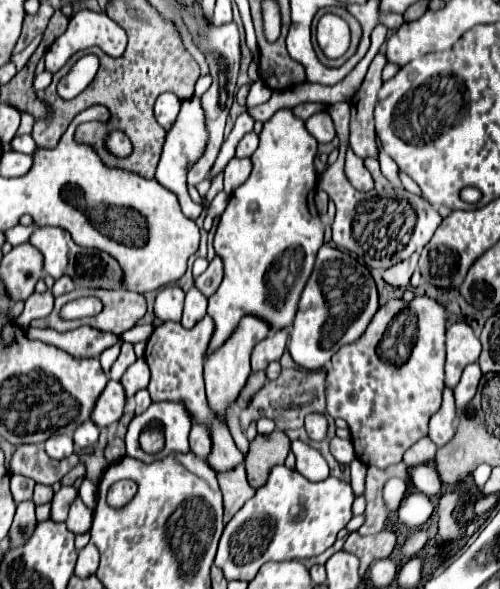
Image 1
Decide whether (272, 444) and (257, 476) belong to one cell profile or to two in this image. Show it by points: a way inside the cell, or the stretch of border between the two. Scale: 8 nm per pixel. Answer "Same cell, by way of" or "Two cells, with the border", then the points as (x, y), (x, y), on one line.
Same cell, by way of (262, 460)

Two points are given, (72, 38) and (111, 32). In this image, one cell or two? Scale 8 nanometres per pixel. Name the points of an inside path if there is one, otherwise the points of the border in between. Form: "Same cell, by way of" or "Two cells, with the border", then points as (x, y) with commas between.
Same cell, by way of (93, 25), (108, 23)

